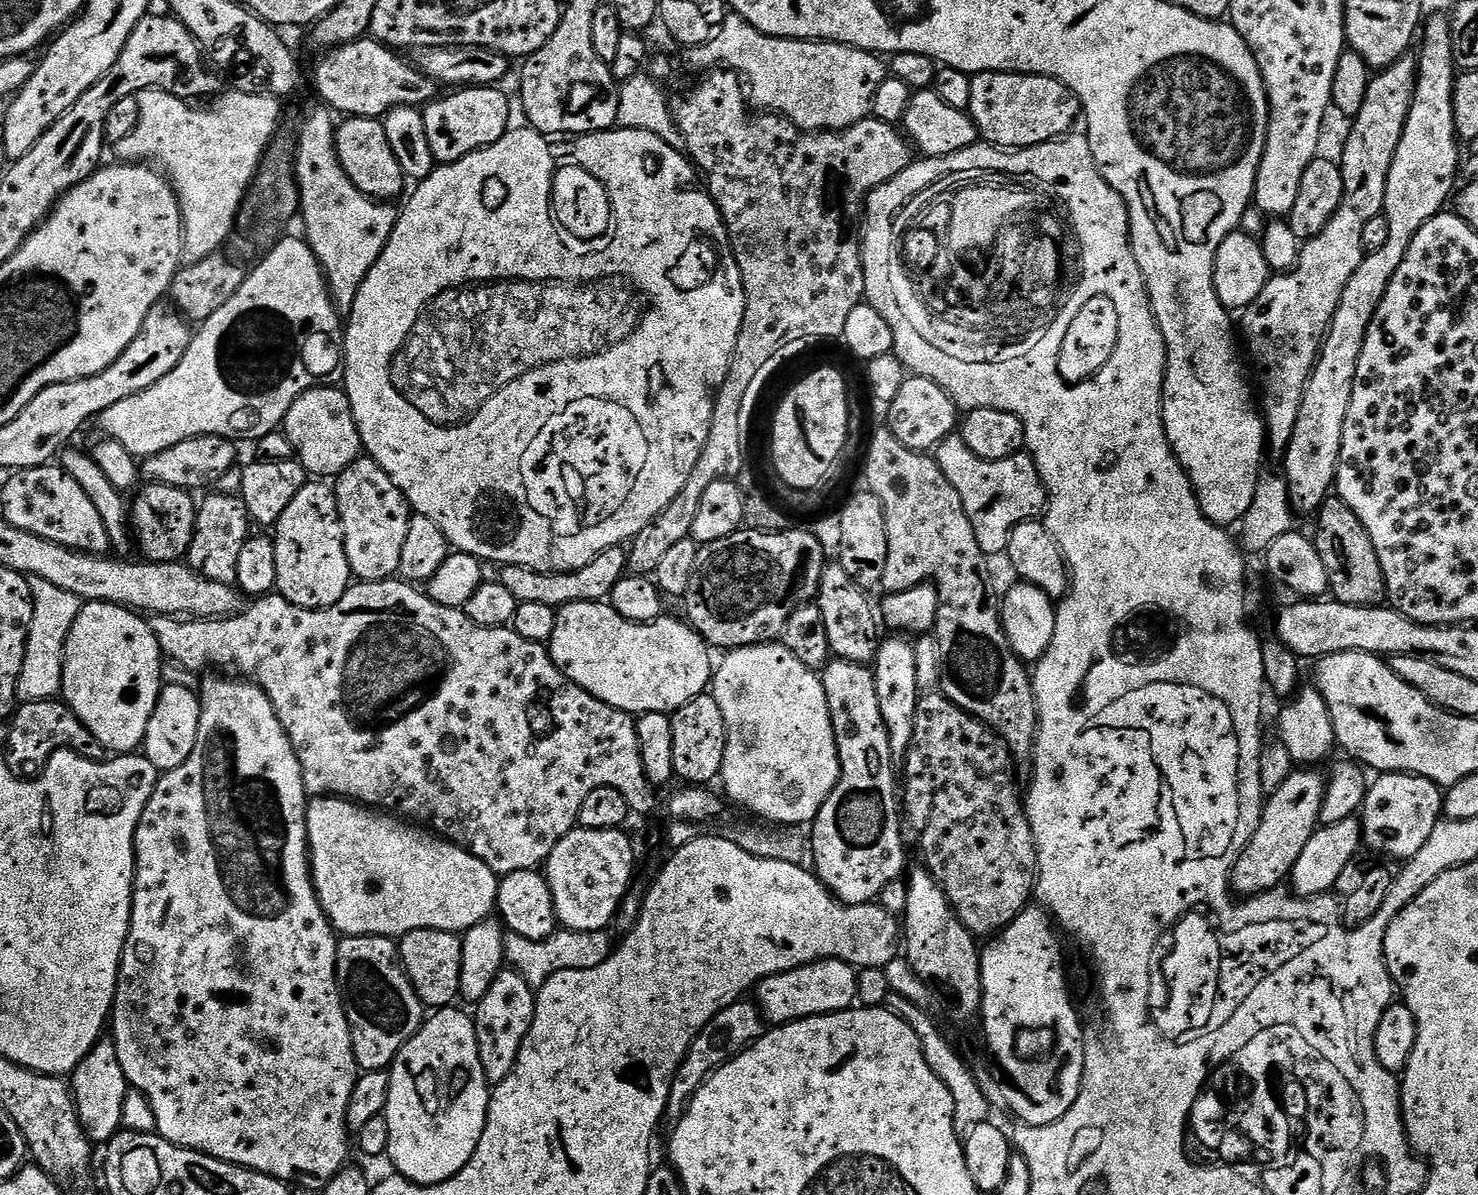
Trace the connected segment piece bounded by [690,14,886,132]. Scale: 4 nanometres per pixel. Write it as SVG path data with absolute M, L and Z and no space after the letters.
M735 14L725 16L715 35L700 47L693 47L690 54L693 66L704 68L700 70L723 66L739 74L750 89L751 103L760 107L757 109L785 116L790 123L798 125L805 132L839 130L865 119L871 113L872 99L878 86L882 86L886 79L885 61L883 64L880 61L883 59L877 53L863 52L862 49L852 48L848 44L834 44L823 40L791 40L767 36Z

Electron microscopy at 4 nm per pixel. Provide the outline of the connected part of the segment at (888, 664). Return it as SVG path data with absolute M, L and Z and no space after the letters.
M885 637L876 652L872 663L877 687L878 704L881 707L882 720L886 724L890 739L892 763L901 765L908 753L910 741L914 736L914 721L917 714L917 702L920 700L920 691L917 686L917 663L914 654L915 645L905 637Z

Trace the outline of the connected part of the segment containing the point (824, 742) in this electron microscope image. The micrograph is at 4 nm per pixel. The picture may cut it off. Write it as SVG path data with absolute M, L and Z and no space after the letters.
M769 642L767 644L755 644L745 648L734 648L723 653L724 661L717 663L710 685L710 695L718 702L718 710L722 710L722 718L726 722L726 754L724 765L719 774L719 779L724 780L724 788L728 791L727 799L749 808L756 816L764 820L773 820L776 826L808 826L816 819L818 810L822 810L822 802L830 798L834 786L840 781L840 755L834 738L834 726L830 718L830 706L826 702L826 690L824 681L813 669L802 666L798 658L783 642Z

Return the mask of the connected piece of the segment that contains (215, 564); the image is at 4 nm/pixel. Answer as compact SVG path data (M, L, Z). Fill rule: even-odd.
M218 491L208 495L212 496L206 497L204 501L201 499L196 510L196 529L186 563L207 580L235 585L238 558L250 535L248 511L239 495L231 496Z

